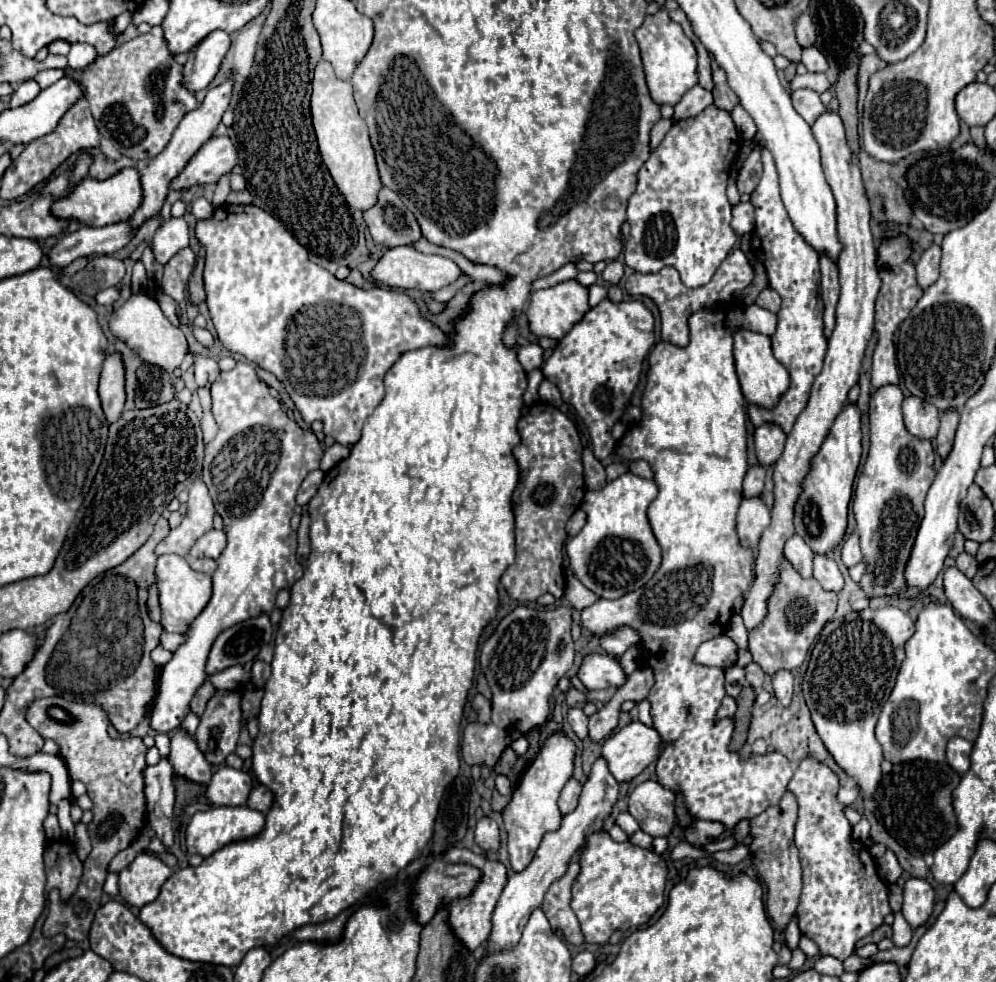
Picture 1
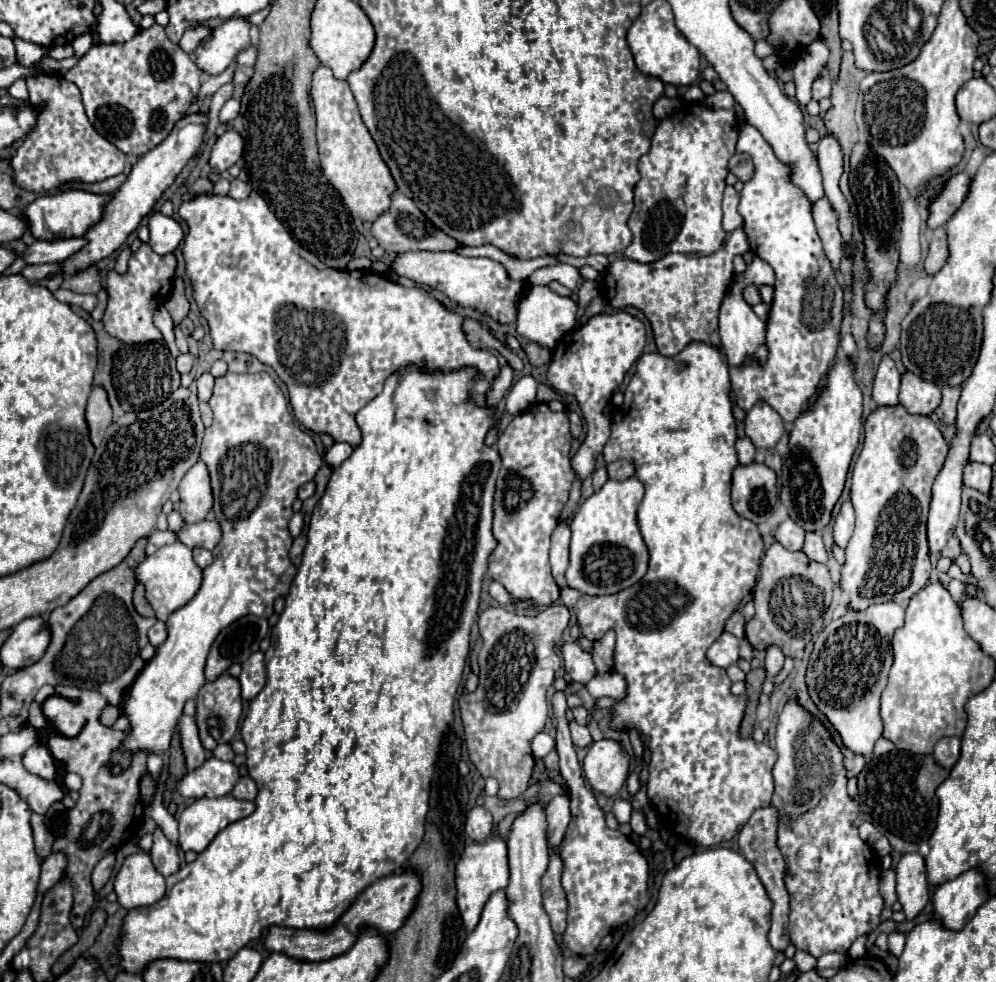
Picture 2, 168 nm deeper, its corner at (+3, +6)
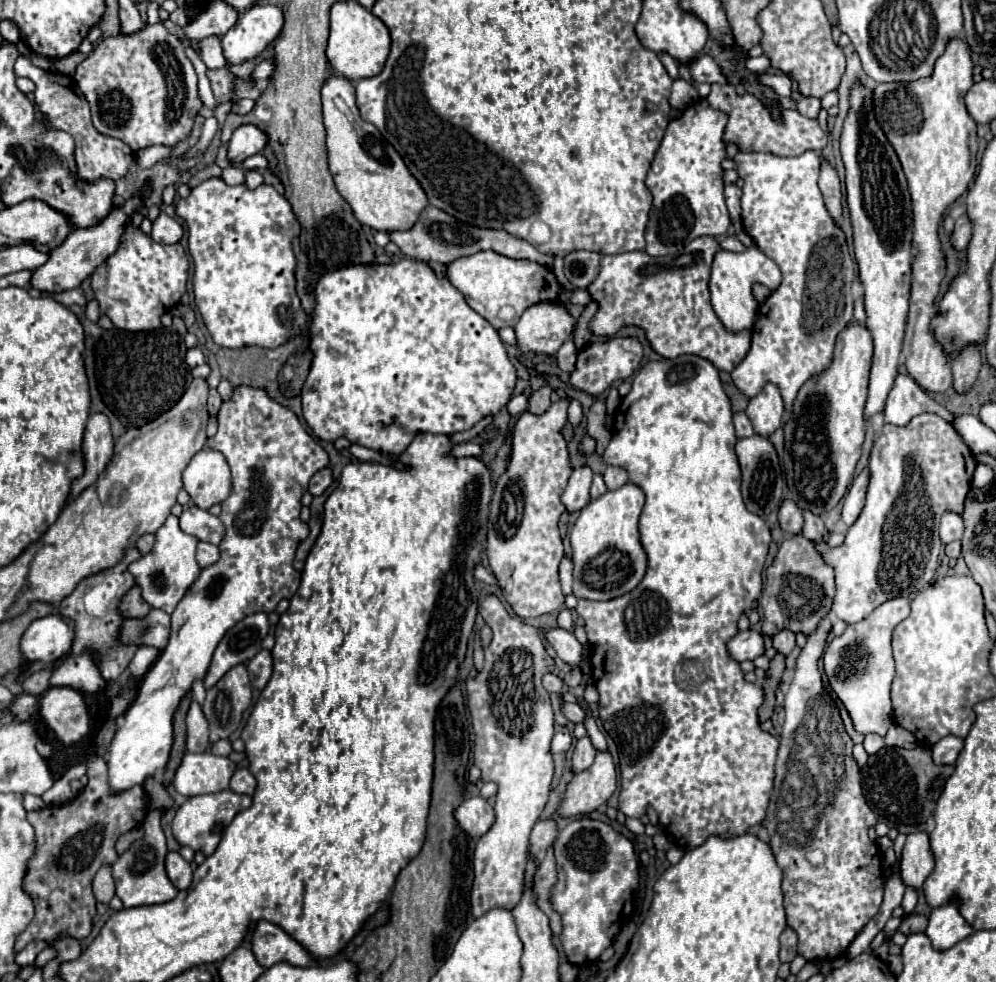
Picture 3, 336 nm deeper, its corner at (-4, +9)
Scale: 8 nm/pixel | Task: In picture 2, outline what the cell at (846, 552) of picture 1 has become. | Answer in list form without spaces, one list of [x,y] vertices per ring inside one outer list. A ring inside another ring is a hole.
[[[845,502],[841,506],[841,512],[839,512],[839,516],[835,520],[835,528],[833,528],[833,538],[839,548],[847,548],[849,538],[853,534],[853,522],[855,522],[853,506],[851,506],[851,502]]]

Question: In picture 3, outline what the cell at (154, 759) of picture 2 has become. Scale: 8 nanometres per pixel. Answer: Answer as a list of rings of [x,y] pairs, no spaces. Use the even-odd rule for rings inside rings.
[[[152,809],[146,817],[146,825],[144,825],[144,837],[134,841],[130,845],[130,849],[126,853],[122,853],[116,863],[112,865],[112,877],[116,883],[116,895],[122,899],[124,907],[140,907],[140,905],[156,905],[156,903],[166,903],[172,901],[178,893],[178,889],[170,883],[164,863],[166,863],[166,839],[160,827],[160,817],[162,811]]]

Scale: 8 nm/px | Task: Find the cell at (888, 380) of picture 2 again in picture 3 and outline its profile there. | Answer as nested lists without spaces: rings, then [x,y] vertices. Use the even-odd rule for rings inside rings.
[[[898,375],[894,381],[894,389],[890,391],[886,401],[884,421],[902,427],[920,413],[936,413],[946,421],[952,421],[952,413],[946,407],[938,405],[926,391],[922,391],[910,375]]]

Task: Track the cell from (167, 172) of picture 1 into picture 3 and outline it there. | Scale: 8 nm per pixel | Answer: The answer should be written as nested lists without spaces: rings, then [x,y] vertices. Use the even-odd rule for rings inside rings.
[[[128,199],[124,205],[116,207],[96,227],[90,227],[90,229],[74,229],[60,247],[56,247],[56,249],[52,249],[48,253],[48,261],[44,265],[40,265],[38,269],[32,271],[30,287],[32,289],[38,289],[42,293],[60,293],[60,291],[68,291],[68,289],[80,287],[84,283],[84,279],[88,279],[94,273],[94,269],[106,257],[110,257],[118,249],[120,239],[122,239],[122,233],[124,233],[124,227],[126,227],[128,219],[134,215],[134,211],[138,211],[138,209],[140,209],[140,199]]]

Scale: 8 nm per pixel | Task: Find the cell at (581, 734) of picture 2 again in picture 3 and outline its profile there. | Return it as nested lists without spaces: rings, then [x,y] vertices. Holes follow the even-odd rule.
[[[588,737],[578,739],[576,749],[574,749],[574,755],[572,755],[572,773],[576,775],[580,771],[586,771],[592,765],[594,757],[596,757],[596,751],[590,745],[590,739]]]

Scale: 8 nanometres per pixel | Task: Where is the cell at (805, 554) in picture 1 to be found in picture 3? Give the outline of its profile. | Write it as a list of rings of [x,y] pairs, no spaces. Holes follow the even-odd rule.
[[[790,499],[782,501],[778,509],[778,521],[780,521],[780,527],[790,535],[798,535],[802,531],[802,511]]]

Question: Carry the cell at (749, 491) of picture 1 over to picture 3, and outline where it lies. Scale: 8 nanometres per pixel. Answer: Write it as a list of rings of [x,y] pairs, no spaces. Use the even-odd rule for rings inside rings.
[[[744,411],[734,413],[732,421],[734,421],[736,437],[750,437],[750,435],[754,435],[754,429],[752,429],[752,425],[750,425],[750,419],[746,417],[746,413],[744,413]]]

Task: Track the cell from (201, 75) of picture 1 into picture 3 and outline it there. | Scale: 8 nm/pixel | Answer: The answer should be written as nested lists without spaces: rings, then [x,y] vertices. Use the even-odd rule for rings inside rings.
[[[254,5],[240,11],[238,23],[222,37],[226,61],[236,65],[254,59],[280,35],[282,25],[284,15],[278,5]]]

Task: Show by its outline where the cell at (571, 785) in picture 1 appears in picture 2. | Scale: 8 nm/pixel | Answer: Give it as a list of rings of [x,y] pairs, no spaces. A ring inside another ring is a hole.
[[[563,792],[559,796],[555,796],[549,804],[547,804],[547,822],[549,822],[549,828],[547,828],[547,838],[549,838],[549,844],[551,848],[559,846],[563,836],[565,836],[565,830],[571,822],[571,800],[569,800],[569,794]]]

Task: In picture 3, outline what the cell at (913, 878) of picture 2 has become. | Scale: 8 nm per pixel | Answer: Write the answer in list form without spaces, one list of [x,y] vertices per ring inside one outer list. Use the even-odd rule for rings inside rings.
[[[924,831],[910,833],[906,837],[900,869],[902,869],[902,881],[906,885],[914,889],[922,889],[922,881],[934,869],[934,855],[928,843],[928,835]]]

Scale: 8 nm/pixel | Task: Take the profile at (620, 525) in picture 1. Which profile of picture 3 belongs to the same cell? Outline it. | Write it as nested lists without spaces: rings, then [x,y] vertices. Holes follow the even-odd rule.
[[[626,483],[616,491],[590,501],[578,515],[572,531],[572,563],[574,563],[574,595],[590,601],[610,601],[630,593],[646,573],[646,553],[640,545],[638,517],[644,507],[644,491]]]

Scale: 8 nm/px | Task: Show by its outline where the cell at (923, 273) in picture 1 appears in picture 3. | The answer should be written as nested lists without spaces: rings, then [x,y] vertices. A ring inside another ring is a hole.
[[[962,215],[956,219],[956,227],[954,227],[954,233],[950,235],[950,241],[958,251],[962,251],[966,249],[970,237],[972,237],[972,221],[968,219],[968,215]]]

